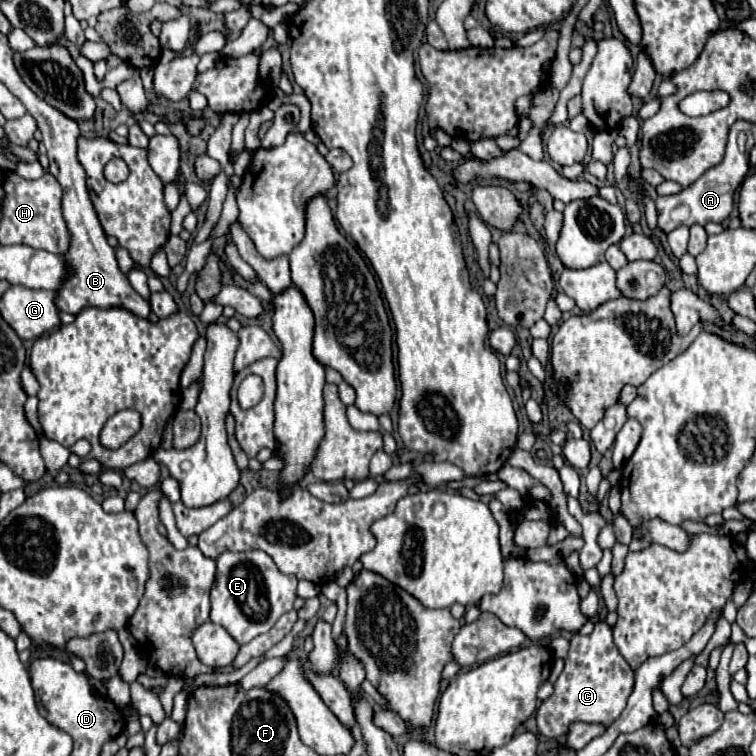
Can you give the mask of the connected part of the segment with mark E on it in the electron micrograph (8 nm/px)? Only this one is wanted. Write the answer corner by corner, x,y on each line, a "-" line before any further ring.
225,551
217,557
217,575
211,587
211,621
221,625
239,645
269,631
277,619
293,609
297,599
297,577
277,569
265,551

